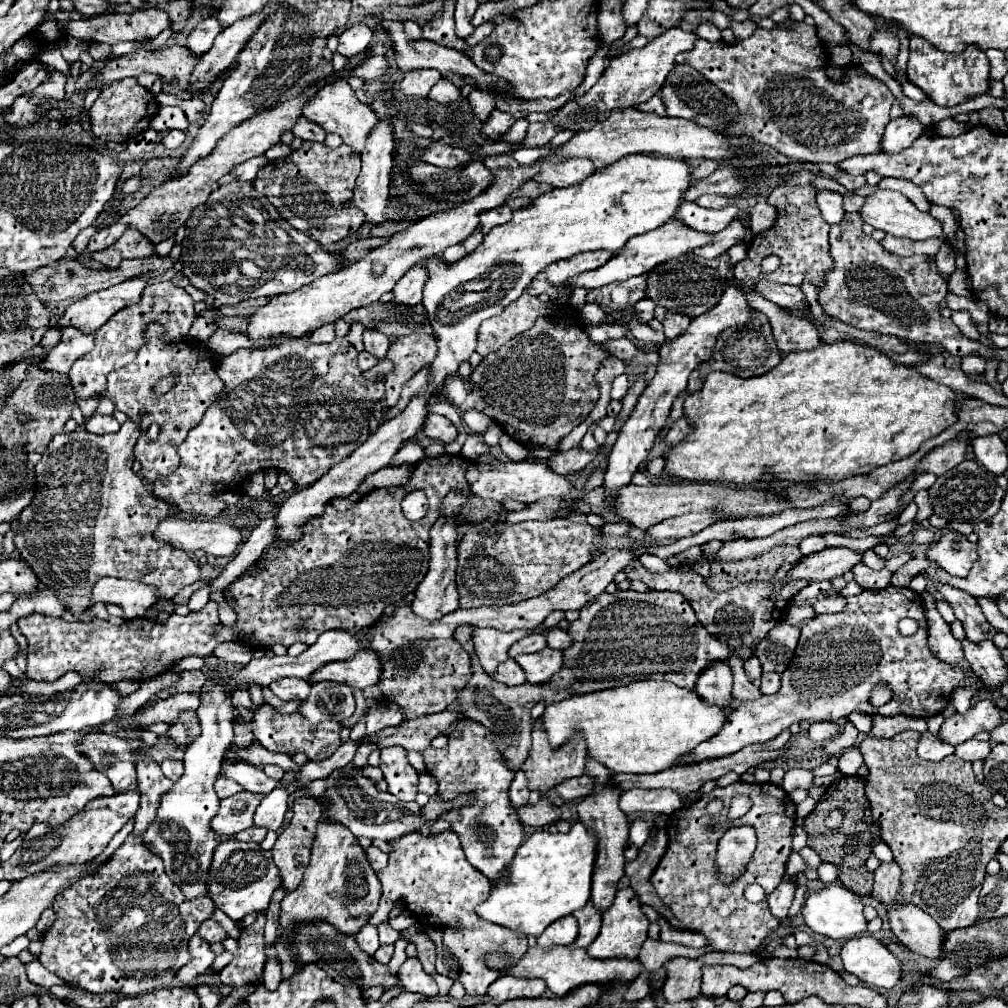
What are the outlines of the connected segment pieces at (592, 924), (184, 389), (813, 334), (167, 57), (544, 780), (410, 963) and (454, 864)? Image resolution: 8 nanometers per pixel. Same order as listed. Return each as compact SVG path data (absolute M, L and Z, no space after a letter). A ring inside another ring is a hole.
M589 900L589 904L585 904L585 908L581 908L581 912L575 912L573 916L579 920L579 938L575 940L575 944L581 948L587 948L589 942L593 942L599 934L601 912Z
M149 324L147 328L147 342L145 346L139 350L137 358L127 364L121 370L115 370L107 376L107 392L103 396L111 398L117 406L117 410L125 412L129 418L137 420L137 412L143 406L145 410L149 410L149 414L139 416L139 426L145 434L145 430L151 424L159 424L159 438L155 442L145 440L145 436L139 438L137 446L135 446L135 458L141 462L141 474L147 480L155 480L157 476L167 476L173 472L173 468L177 468L179 464L179 456L177 456L177 448L179 444L185 440L187 432L199 424L199 418L203 418L205 410L219 398L219 394L223 392L223 382L215 372L215 362L209 360L209 352L205 346L201 344L189 344L189 342L181 342L181 344L165 344L161 340L163 332L159 324ZM179 372L179 382L177 386L159 396L153 392L153 384L159 382L161 378Z
M743 290L743 292L747 296L749 306L753 310L763 312L769 318L769 322L773 326L773 336L777 338L777 346L783 354L813 350L821 344L819 332L809 320L801 320L801 318L785 314L779 306L765 300L763 296L757 296L747 290Z
M165 46L161 50L137 50L137 52L107 60L105 66L95 72L95 82L97 82L99 88L105 88L105 86L109 86L113 82L119 82L123 78L139 76L143 72L153 72L153 74L161 76L167 84L171 84L179 90L189 90L189 76L193 72L197 60L199 60L199 56L193 56L185 46Z
M535 720L533 722L533 746L531 746L529 758L525 760L525 764L521 766L521 770L527 776L527 788L535 790L539 794L545 794L547 790L555 788L557 784L569 780L569 778L581 776L585 772L585 742L583 742L581 734L577 734L573 740L569 740L559 750L551 750L551 746L547 742L547 734L541 728L541 722Z
M405 960L397 972L397 976L401 978L401 986L407 992L417 992L423 994L427 998L437 996L437 984L435 980L423 970L419 960Z
M447 830L431 836L411 832L409 836L401 836L401 840L391 840L389 844L389 864L383 870L375 872L383 884L383 896L369 924L379 926L387 922L393 904L399 900L405 902L405 908L415 914L421 926L435 926L443 930L445 948L453 958L461 962L459 982L465 986L467 994L483 996L489 984L505 974L505 970L489 968L485 964L485 954L495 950L507 950L511 959L517 962L527 952L527 938L517 934L515 930L489 924L475 914L475 906L487 900L491 882L467 862L455 832Z

